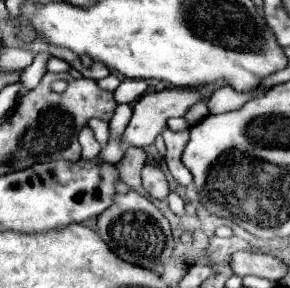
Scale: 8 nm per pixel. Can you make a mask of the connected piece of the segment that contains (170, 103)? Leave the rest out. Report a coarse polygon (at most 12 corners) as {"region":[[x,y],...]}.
{"region":[[166,88],[132,108],[124,144],[154,144],[168,118],[206,102],[206,88]]}

